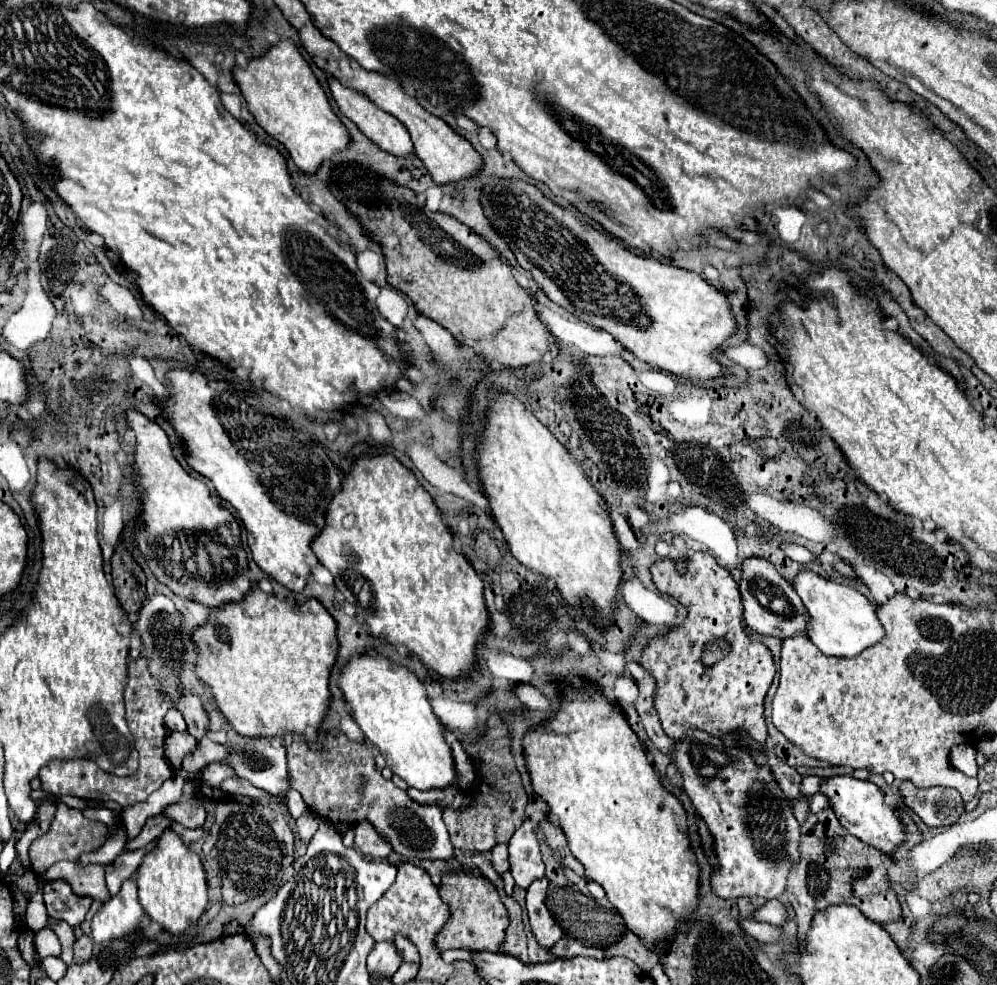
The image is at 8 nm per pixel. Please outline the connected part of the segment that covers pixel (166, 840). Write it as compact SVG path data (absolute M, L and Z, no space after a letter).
M163 830L155 840L155 848L143 856L135 882L139 888L139 902L151 920L159 922L173 934L183 934L185 928L197 924L207 908L207 878L201 858L183 844L173 830Z

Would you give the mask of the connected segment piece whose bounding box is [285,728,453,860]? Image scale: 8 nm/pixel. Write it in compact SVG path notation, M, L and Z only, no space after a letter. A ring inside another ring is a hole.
M331 728L325 730L325 736L317 744L293 736L293 742L285 748L291 788L303 796L305 804L317 816L331 820L341 836L359 820L369 820L385 836L393 852L405 858L453 858L453 844L441 820L441 808L435 804L417 804L405 790L385 780L375 768L371 744L349 740L343 730Z

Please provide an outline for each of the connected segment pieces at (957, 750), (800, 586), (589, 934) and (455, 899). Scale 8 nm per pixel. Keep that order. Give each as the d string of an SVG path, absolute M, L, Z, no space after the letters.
M959 744L959 746L951 748L949 760L963 774L967 774L967 776L975 776L977 774L977 762L975 762L975 748L973 746Z
M801 570L793 580L793 588L803 602L807 616L811 616L807 636L825 656L851 658L883 638L883 626L875 616L875 606L855 588L831 582L811 570Z
M549 886L545 904L547 904L549 912L553 914L553 918L559 922L559 926L563 928L565 936L581 940L587 946L597 946L597 948L609 946L609 944L617 942L621 938L621 934L625 932L623 918L617 912L599 906L593 898L587 898L569 886Z
M447 870L441 878L439 894L443 896L443 902L451 908L451 918L447 918L447 926L443 926L441 934L435 938L435 948L439 948L439 952L445 952L449 948L499 952L505 930L509 926L509 916L503 908L503 902L499 900L495 886L485 876L471 870Z

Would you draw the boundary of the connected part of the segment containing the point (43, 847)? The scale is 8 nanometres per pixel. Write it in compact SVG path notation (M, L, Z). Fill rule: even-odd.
M59 802L49 832L45 832L43 836L39 836L37 840L31 842L31 848L29 848L31 868L33 868L35 874L43 874L53 862L59 862L59 860L71 860L71 862L75 862L81 854L93 852L93 850L101 848L105 844L105 840L107 840L107 826L105 824L89 822L89 820L83 818L81 810L69 808L67 804Z

